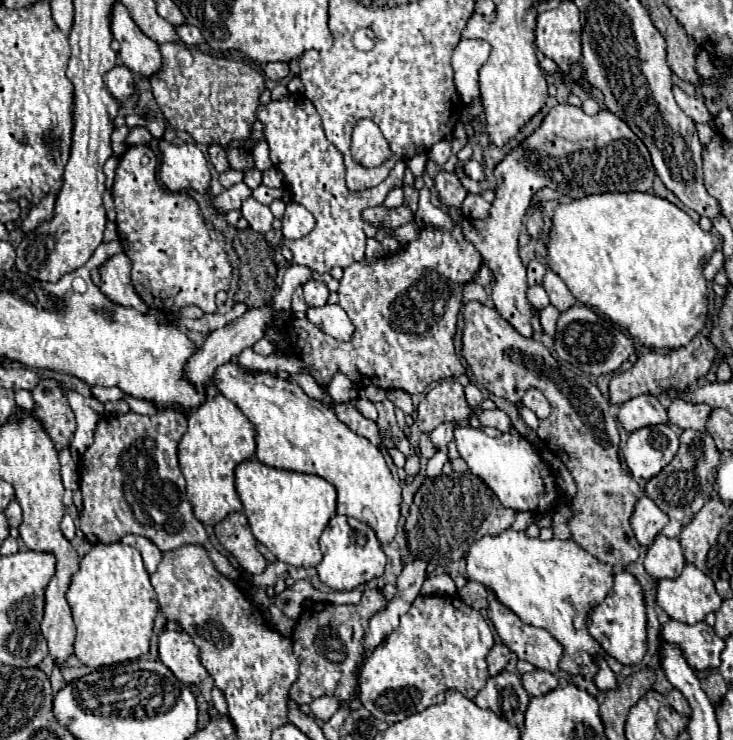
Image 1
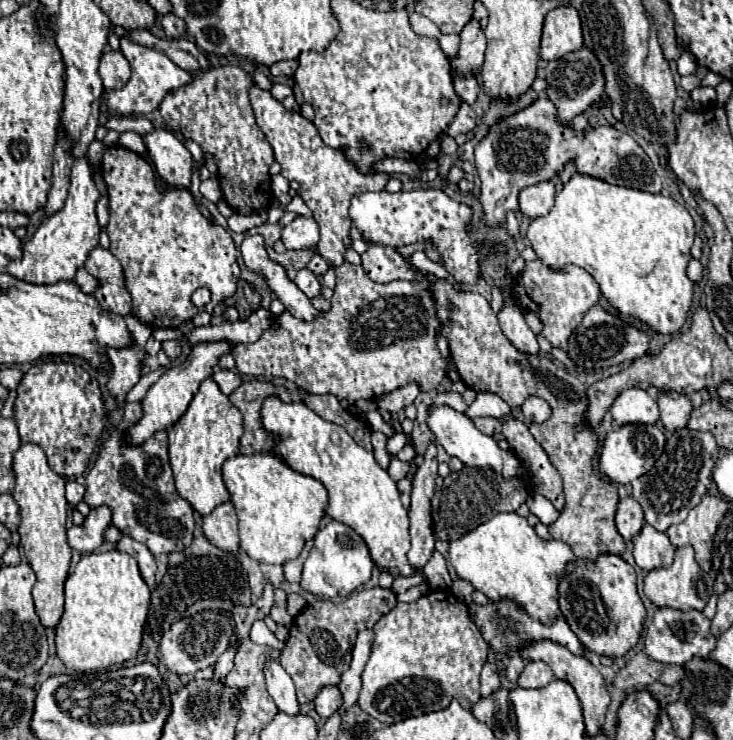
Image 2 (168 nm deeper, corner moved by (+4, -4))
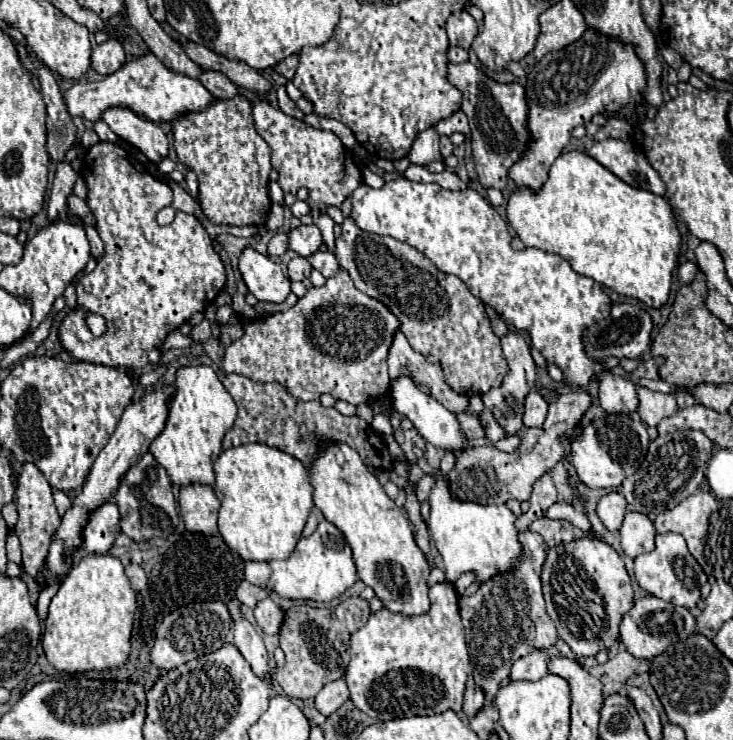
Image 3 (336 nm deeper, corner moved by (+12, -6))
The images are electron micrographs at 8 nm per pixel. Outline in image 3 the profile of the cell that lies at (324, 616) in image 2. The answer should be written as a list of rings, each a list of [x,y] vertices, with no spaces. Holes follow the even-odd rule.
[[[348,597],[346,601],[342,601],[330,609],[318,609],[318,607],[310,607],[310,605],[290,607],[286,611],[284,623],[280,627],[280,647],[286,653],[286,663],[282,669],[276,669],[276,681],[282,687],[282,691],[290,699],[302,699],[304,701],[304,699],[314,697],[326,683],[344,677],[346,665],[350,661],[350,655],[348,655],[350,635],[356,629],[360,629],[368,621],[368,617],[370,617],[370,603],[362,597]]]

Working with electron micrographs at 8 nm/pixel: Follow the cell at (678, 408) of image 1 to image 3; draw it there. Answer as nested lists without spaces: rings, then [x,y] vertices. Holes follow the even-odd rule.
[[[638,387],[638,399],[640,399],[638,415],[650,427],[656,427],[664,417],[672,417],[678,411],[674,395],[650,391],[646,387]]]

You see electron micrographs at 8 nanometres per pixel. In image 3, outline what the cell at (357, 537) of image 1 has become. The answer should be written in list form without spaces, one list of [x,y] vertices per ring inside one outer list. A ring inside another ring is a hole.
[[[322,521],[310,537],[300,539],[294,553],[288,559],[272,561],[270,567],[270,589],[286,599],[310,599],[330,603],[358,581],[352,549],[344,539],[342,531],[328,521]]]

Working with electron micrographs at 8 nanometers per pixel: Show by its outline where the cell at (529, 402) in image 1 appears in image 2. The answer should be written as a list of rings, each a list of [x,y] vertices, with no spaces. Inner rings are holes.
[[[528,397],[522,405],[522,415],[528,423],[544,423],[550,417],[550,405],[540,397]]]

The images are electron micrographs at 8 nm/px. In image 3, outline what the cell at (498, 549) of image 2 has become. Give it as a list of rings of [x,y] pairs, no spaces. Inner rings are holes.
[[[436,471],[436,485],[430,493],[430,519],[428,531],[444,559],[446,583],[454,583],[462,573],[474,573],[478,583],[486,583],[492,575],[514,571],[524,557],[522,543],[518,539],[516,515],[506,505],[476,505],[452,499],[448,481]]]

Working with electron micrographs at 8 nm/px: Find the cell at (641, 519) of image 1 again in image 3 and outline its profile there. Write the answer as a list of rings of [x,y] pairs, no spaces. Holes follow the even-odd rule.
[[[616,491],[604,495],[598,503],[598,509],[596,509],[600,521],[612,533],[620,531],[620,523],[624,521],[624,511],[628,511],[628,503],[626,503],[624,495],[620,495]]]

